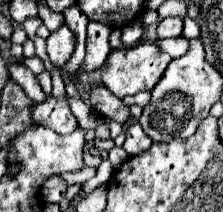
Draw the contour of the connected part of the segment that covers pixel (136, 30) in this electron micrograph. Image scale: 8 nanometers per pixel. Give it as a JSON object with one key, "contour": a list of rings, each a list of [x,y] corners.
{"contour":[[[130,22],[122,30],[122,44],[124,46],[134,46],[140,42],[140,38],[142,38],[142,24],[138,24],[138,22]]]}

